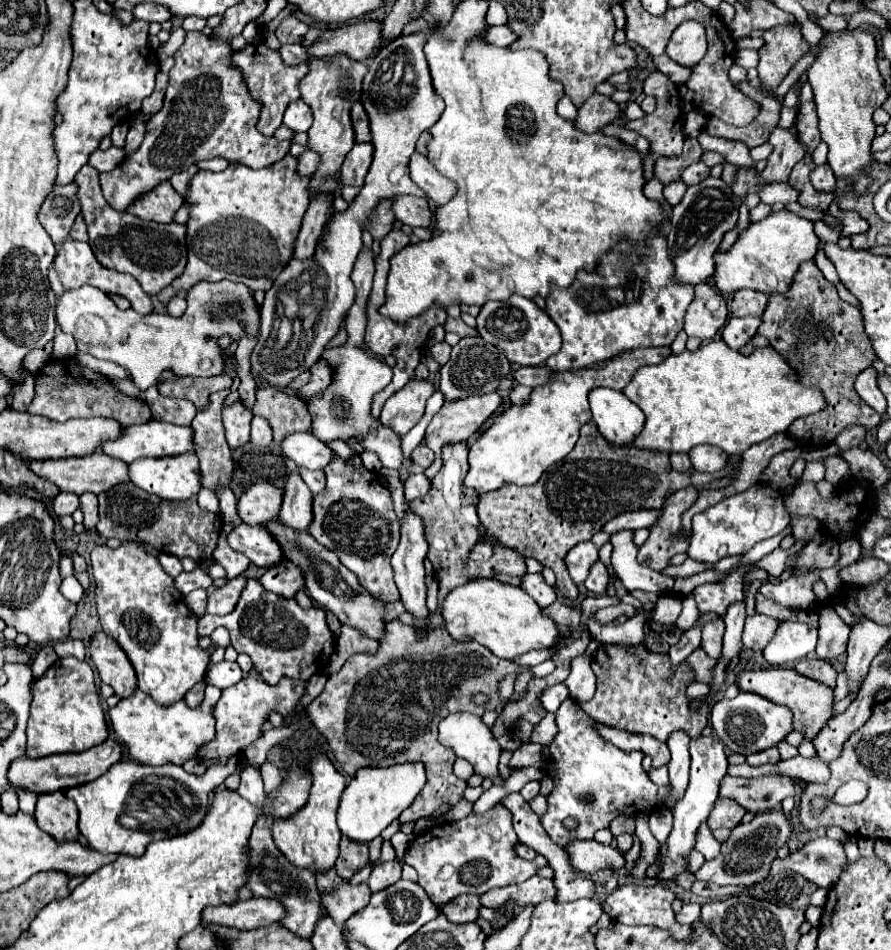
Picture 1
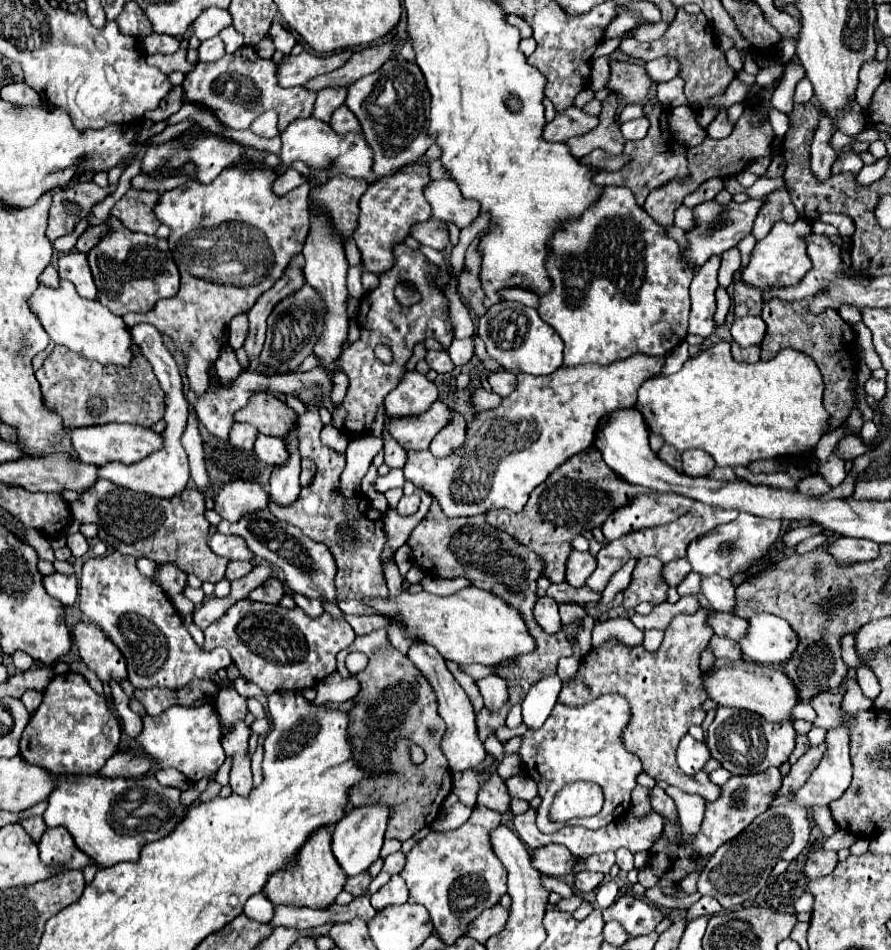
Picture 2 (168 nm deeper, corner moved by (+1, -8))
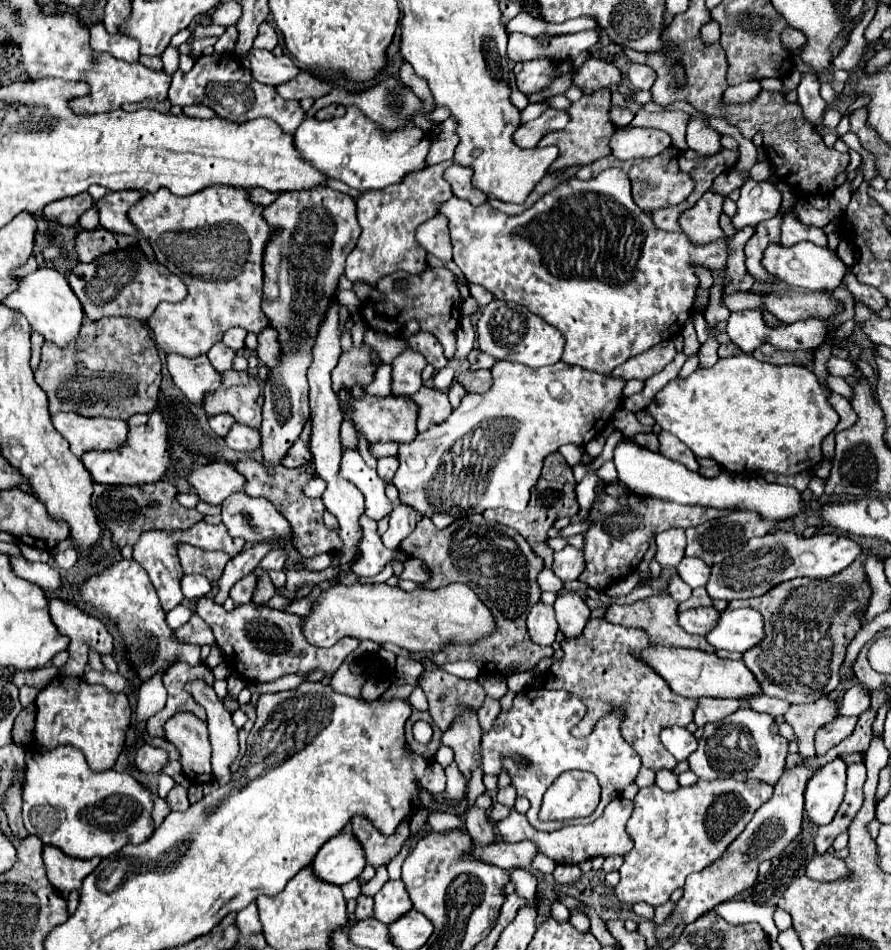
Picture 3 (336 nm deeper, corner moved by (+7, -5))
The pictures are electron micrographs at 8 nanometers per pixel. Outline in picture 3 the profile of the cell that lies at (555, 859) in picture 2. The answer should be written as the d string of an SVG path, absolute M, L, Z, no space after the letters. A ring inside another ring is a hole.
M531 840L525 842L517 842L517 844L509 844L509 842L495 842L489 844L485 848L473 848L471 850L475 858L485 860L489 864L495 864L503 870L511 870L511 868L531 868L531 862L535 860L537 852L537 844L533 844Z

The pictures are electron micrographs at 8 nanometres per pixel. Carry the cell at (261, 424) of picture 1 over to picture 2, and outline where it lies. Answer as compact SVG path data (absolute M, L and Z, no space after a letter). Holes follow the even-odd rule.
M233 423L231 431L229 431L229 443L233 447L251 451L251 443L255 443L255 427L251 427L249 423Z

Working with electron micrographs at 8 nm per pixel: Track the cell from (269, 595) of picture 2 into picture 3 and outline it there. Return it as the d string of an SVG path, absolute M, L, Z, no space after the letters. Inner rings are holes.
M251 572L249 576L241 578L229 592L229 598L239 606L239 604L247 604L253 600L253 594L257 590L257 574Z

